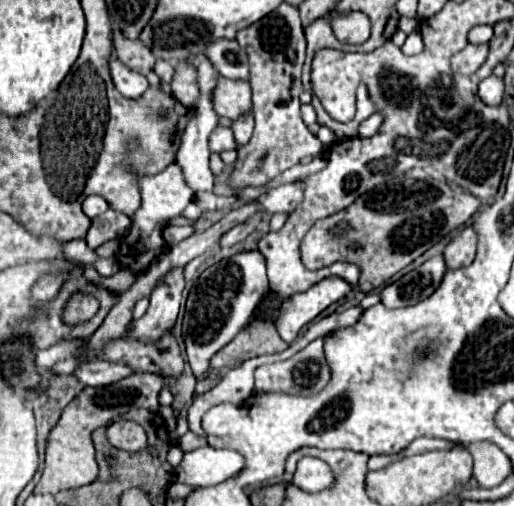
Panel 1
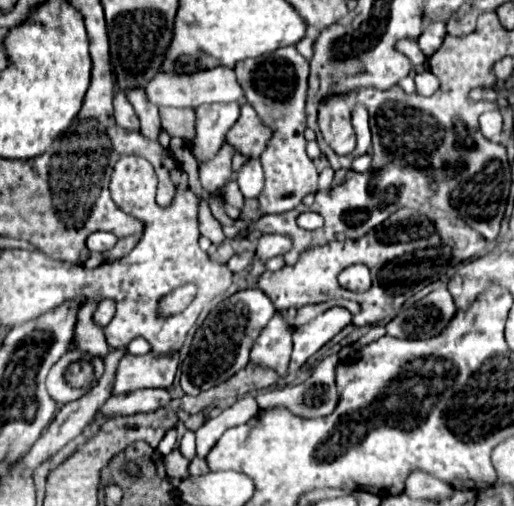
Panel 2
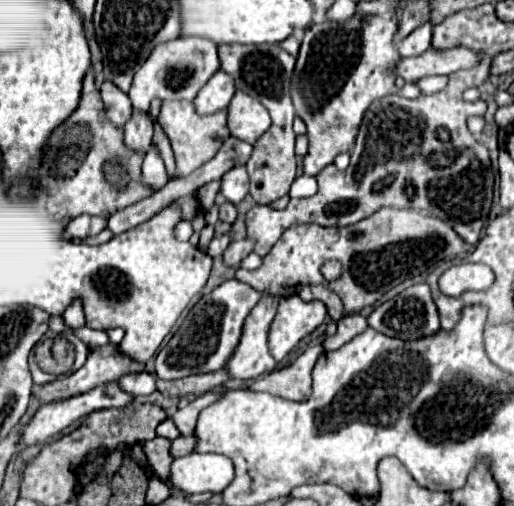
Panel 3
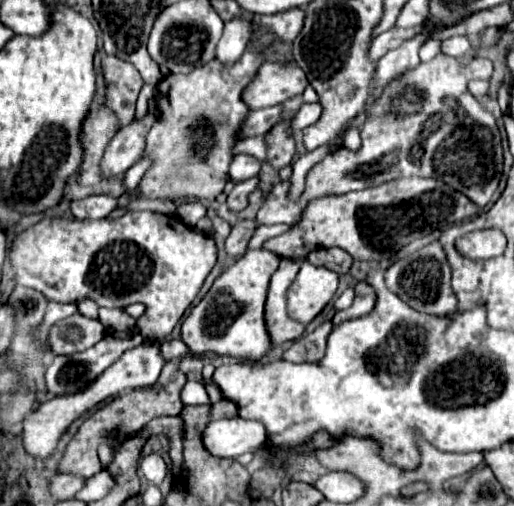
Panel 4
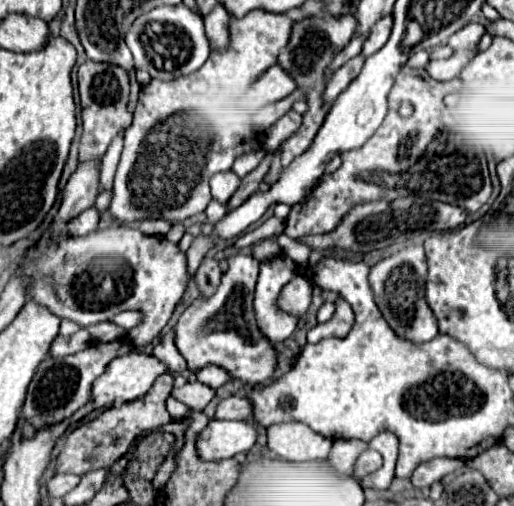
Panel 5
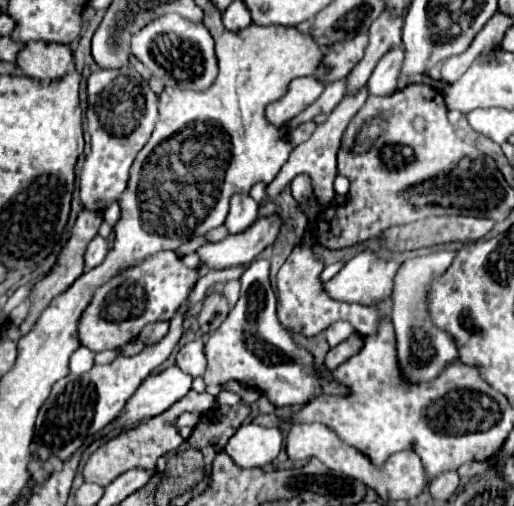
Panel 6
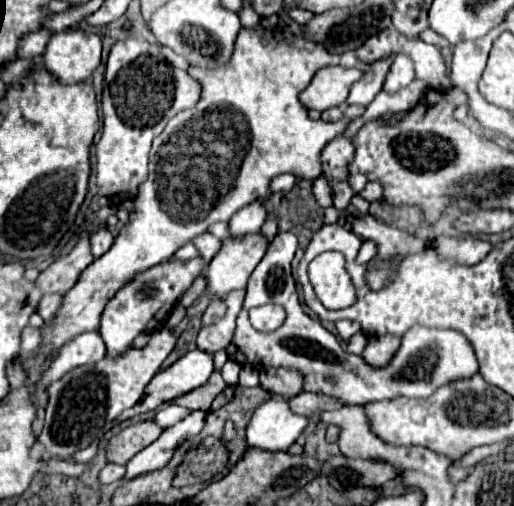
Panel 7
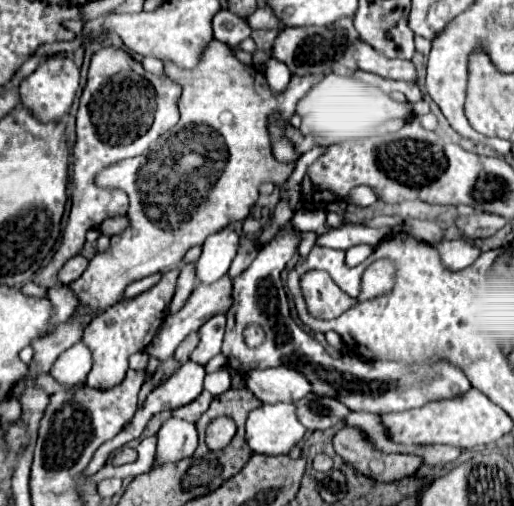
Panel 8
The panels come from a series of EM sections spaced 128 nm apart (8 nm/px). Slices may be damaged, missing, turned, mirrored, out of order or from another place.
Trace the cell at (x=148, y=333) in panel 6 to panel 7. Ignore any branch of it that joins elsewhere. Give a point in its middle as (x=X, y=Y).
(x=179, y=314)

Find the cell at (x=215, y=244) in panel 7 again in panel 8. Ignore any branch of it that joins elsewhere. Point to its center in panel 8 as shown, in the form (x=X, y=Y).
(x=186, y=286)

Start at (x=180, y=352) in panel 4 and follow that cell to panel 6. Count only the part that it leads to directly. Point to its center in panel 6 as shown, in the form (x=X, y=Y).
(x=192, y=359)

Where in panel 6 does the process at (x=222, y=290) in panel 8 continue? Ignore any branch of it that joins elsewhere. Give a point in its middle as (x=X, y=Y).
(x=238, y=249)

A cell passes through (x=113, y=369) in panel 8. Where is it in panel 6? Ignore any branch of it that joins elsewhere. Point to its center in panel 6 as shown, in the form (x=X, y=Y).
(x=148, y=293)

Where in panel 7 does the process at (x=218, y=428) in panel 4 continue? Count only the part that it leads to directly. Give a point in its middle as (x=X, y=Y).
(x=274, y=427)

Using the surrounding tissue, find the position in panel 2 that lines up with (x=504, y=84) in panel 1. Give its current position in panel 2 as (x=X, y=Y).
(x=509, y=119)

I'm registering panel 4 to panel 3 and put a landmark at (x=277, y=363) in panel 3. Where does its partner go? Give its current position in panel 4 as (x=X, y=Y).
(x=294, y=330)

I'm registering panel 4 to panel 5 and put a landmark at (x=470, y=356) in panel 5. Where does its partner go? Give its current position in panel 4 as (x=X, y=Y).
(x=488, y=347)

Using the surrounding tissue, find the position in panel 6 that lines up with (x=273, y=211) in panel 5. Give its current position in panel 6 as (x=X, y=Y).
(x=289, y=225)

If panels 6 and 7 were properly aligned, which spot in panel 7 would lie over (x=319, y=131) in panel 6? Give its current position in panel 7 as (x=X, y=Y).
(x=340, y=121)

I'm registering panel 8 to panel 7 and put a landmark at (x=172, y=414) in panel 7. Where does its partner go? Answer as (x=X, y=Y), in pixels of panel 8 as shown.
(x=160, y=429)

